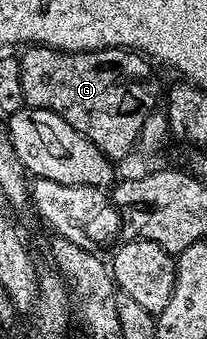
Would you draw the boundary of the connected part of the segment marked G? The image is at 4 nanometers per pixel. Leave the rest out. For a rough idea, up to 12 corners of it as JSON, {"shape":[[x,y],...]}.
{"shape":[[139,51],[18,58],[25,104],[58,113],[102,154],[133,153],[162,103]]}

